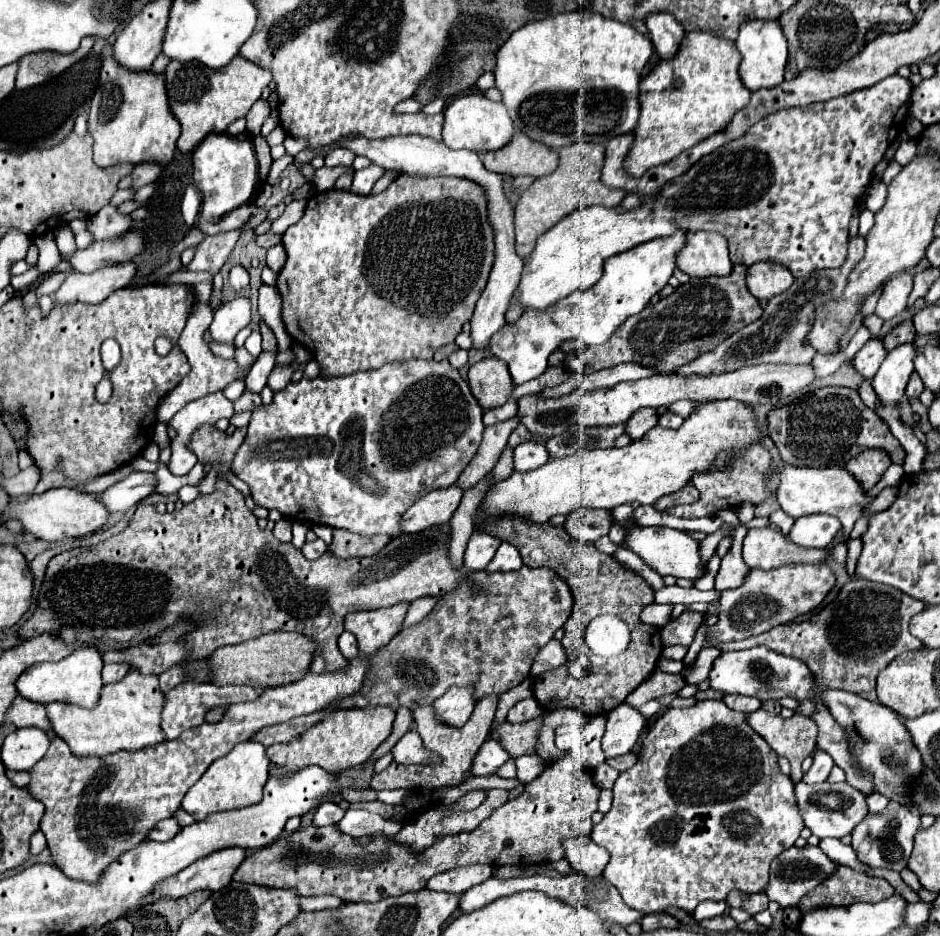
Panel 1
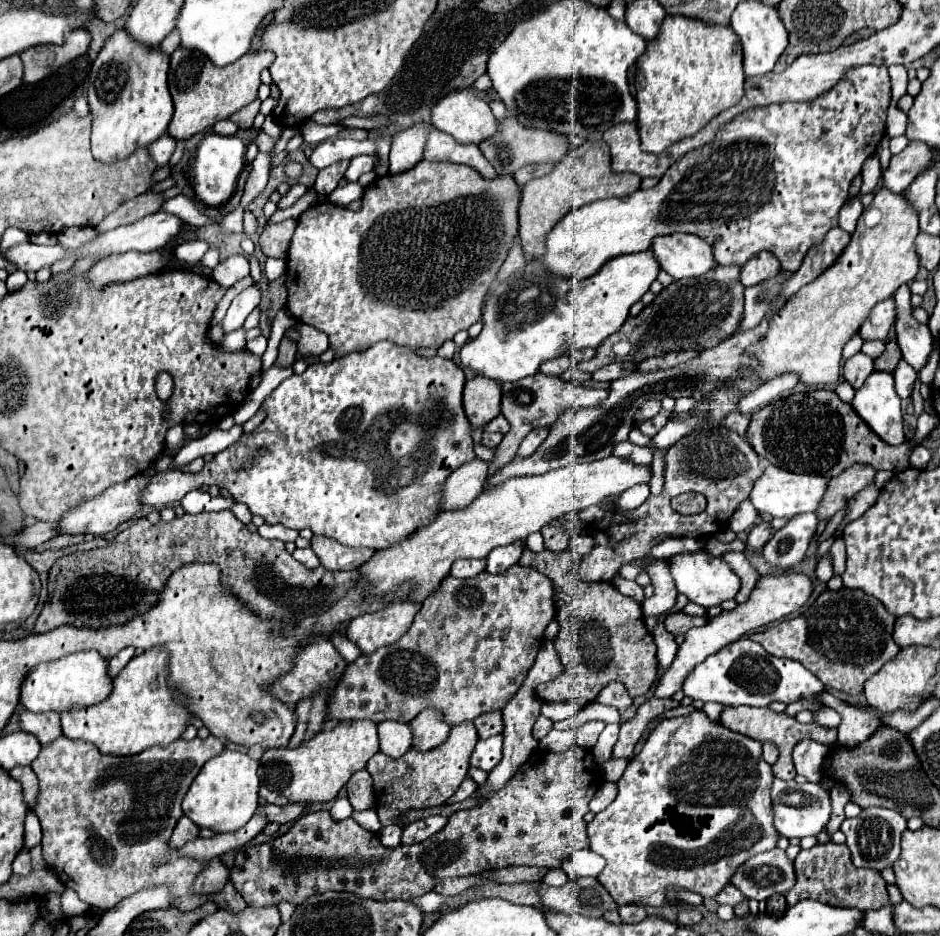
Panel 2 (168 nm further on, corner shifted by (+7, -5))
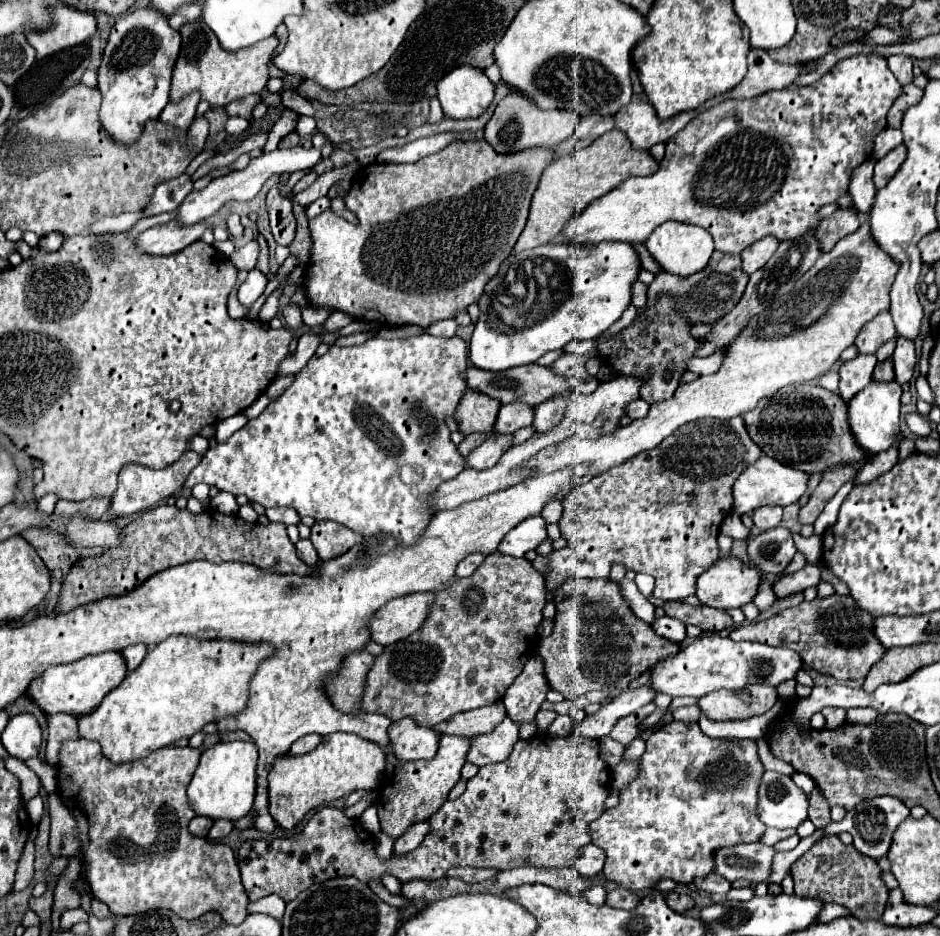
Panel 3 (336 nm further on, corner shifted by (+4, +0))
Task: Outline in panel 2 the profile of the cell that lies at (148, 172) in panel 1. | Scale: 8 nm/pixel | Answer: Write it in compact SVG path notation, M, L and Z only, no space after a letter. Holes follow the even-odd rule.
M162 135L162 139L158 139L158 143L152 143L148 149L150 149L150 155L156 161L156 165L162 167L164 163L170 161L170 157L176 149L176 139L170 139L170 135Z

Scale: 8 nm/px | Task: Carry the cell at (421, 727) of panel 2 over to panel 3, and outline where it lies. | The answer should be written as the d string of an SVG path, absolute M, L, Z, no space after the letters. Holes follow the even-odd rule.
M407 716L397 720L389 728L393 736L391 752L401 760L431 760L439 748L439 736L433 728L419 726L415 718Z

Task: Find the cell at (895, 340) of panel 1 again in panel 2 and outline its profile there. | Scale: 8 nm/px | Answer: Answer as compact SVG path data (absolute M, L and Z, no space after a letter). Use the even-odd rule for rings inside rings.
M888 341L886 351L874 361L874 369L876 371L888 371L888 373L892 373L896 369L896 365L898 365L900 359L902 359L902 353L900 353L898 343L896 341Z

